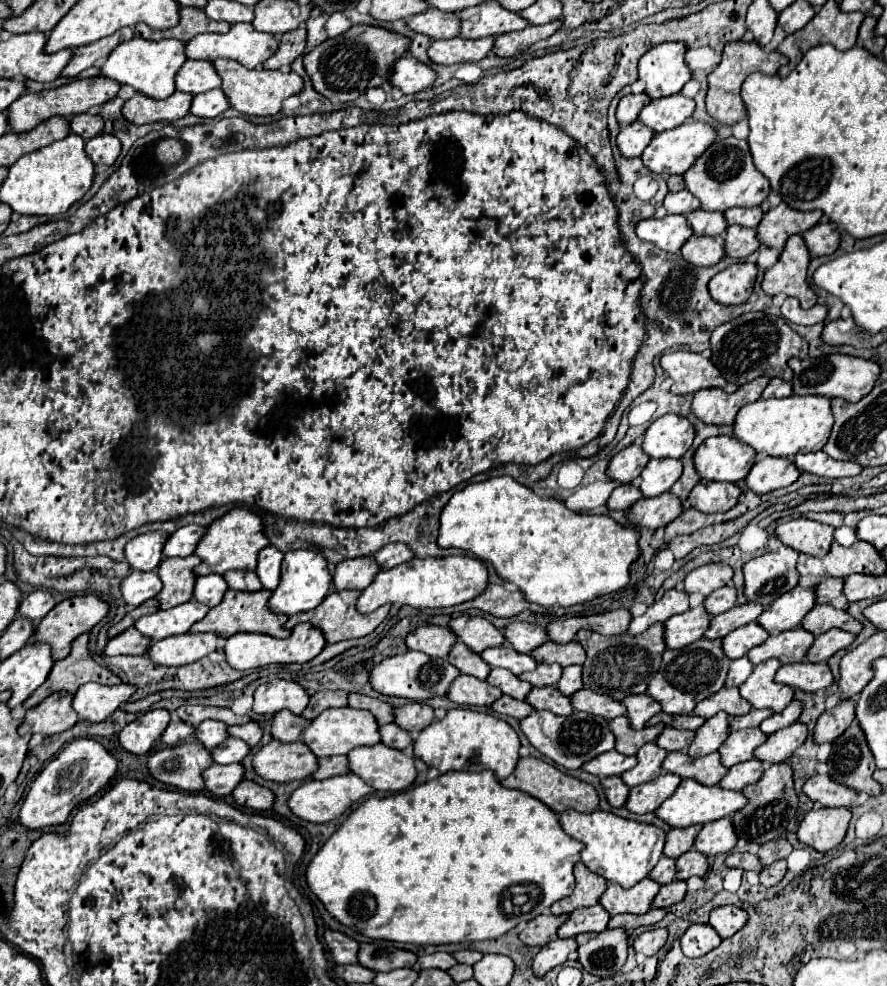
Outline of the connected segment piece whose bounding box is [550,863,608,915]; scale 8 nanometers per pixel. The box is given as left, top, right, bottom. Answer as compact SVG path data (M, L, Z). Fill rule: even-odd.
M576 863L574 873L576 873L576 889L570 897L564 897L564 899L556 901L556 905L552 905L550 911L554 915L572 913L578 907L596 905L600 901L600 895L608 887L608 881L602 875L596 875L596 873L588 871L588 867L584 863Z

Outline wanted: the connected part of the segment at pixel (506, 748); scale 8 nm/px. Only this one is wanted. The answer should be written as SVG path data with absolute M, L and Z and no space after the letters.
M450 709L444 719L434 721L414 741L414 755L426 765L446 771L484 771L490 769L502 781L516 769L520 759L518 733L502 719L472 709Z

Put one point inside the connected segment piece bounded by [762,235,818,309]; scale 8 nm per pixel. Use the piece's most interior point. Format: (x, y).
(788, 276)

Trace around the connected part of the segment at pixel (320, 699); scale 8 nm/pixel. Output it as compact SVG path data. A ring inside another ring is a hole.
M318 691L316 695L310 697L310 703L302 715L306 719L316 719L328 707L346 707L346 705L348 705L348 693L344 691Z

